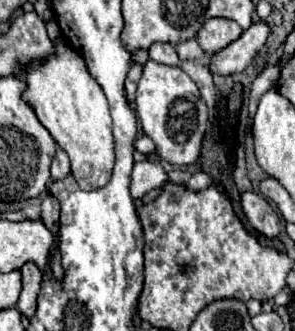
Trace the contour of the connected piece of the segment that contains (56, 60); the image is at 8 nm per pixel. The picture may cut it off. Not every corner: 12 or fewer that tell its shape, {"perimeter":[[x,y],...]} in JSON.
{"perimeter":[[69,46],[35,62],[25,100],[81,190],[115,166],[109,104]]}

